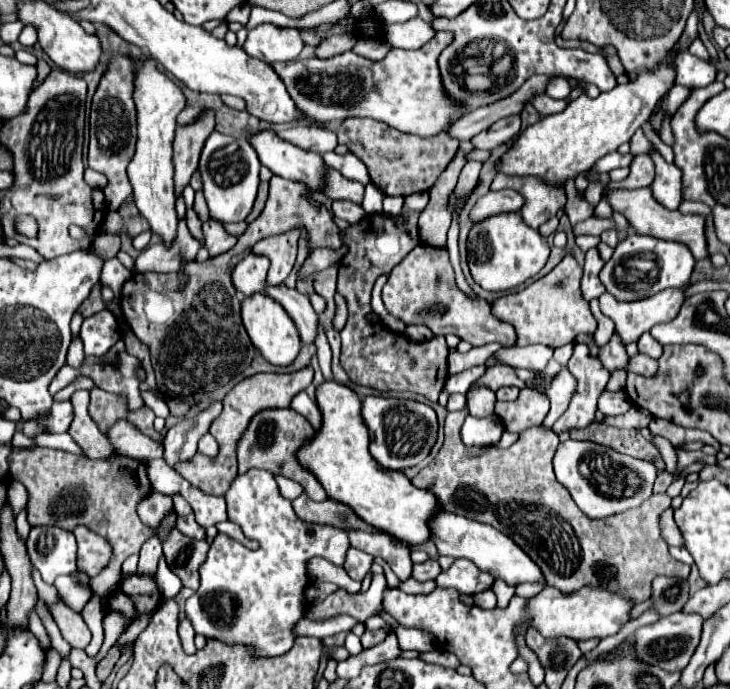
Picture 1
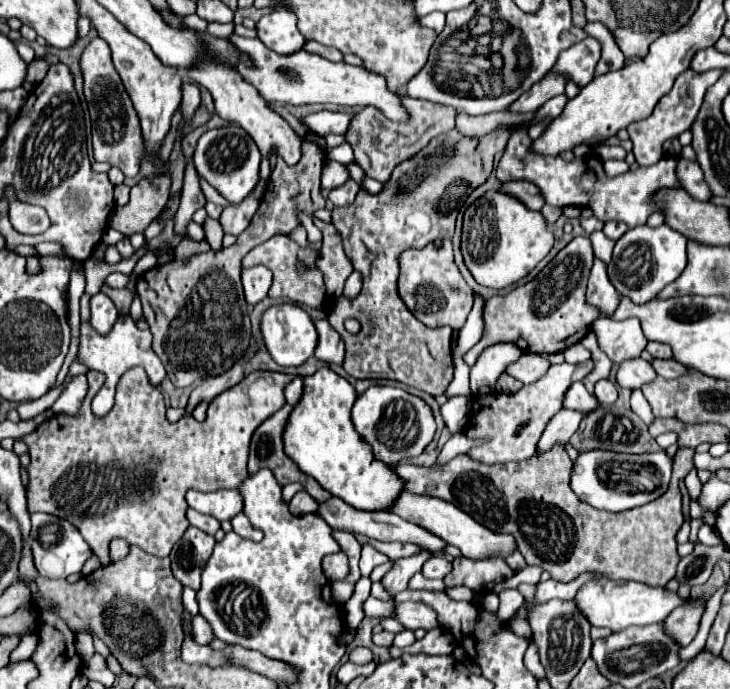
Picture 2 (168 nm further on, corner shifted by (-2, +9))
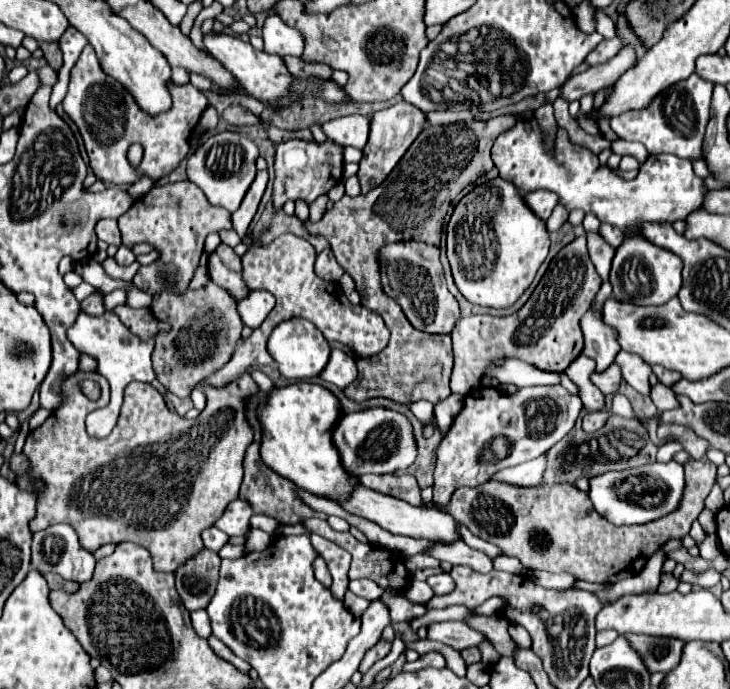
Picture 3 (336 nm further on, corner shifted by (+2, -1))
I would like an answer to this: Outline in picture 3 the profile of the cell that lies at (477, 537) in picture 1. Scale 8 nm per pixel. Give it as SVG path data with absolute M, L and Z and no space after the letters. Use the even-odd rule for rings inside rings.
M361 485L355 487L349 501L341 503L341 507L353 515L375 521L379 527L383 527L391 533L397 533L397 535L405 535L405 537L413 537L413 539L427 539L433 543L455 543L461 539L461 535L457 531L457 523L449 513L439 511L439 509L431 509L431 507L413 507L411 503L405 503L397 497L381 495L377 491L365 489Z

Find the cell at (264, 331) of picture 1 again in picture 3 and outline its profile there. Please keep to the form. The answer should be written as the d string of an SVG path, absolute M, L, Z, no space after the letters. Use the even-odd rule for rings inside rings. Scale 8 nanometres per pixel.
M301 317L279 323L267 341L267 349L269 349L269 355L275 359L279 373L287 379L309 379L309 377L319 375L321 369L325 367L325 363L329 359L329 351L331 351L327 339L321 335L321 331L313 323L309 323L307 319L301 319Z

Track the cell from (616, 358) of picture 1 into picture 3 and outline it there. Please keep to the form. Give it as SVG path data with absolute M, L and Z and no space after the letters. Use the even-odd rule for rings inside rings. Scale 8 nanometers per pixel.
M663 383L651 385L649 397L651 397L651 401L655 403L655 407L657 407L659 411L667 411L667 409L673 409L673 407L677 407L675 393L673 393L669 387L665 387Z

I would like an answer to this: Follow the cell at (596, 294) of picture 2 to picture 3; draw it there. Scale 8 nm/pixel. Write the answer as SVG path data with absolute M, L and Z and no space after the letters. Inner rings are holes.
M589 307L589 311L581 317L581 331L585 337L583 355L595 359L597 371L607 369L613 363L617 351L621 349L617 343L615 327L603 321L601 311L595 311L593 307Z

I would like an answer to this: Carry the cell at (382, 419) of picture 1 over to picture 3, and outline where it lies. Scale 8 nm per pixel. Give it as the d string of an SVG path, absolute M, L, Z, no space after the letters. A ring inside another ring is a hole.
M369 407L341 417L333 429L333 443L341 453L343 467L357 477L365 473L395 473L411 467L417 457L417 441L409 419L385 407Z

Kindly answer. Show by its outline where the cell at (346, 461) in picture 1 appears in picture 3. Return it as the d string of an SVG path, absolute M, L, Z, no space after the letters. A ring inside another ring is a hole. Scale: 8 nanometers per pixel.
M307 381L277 387L261 407L259 417L263 423L261 457L265 465L313 495L335 503L349 499L353 487L359 485L359 477L345 471L333 443L333 429L341 419L341 403L329 389Z

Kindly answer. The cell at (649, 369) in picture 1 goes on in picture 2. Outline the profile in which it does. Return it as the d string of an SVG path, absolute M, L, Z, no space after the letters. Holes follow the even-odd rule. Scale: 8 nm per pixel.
M655 359L653 361L653 369L665 379L677 379L677 377L683 377L683 375L689 373L689 369L685 365L681 365L679 361L675 361L675 359L669 359L669 361Z

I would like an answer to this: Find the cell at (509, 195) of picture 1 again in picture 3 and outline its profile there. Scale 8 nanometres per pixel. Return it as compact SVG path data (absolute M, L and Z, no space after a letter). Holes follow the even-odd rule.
M531 191L531 193L523 193L523 199L527 203L527 207L539 217L539 219L547 219L553 211L553 207L557 205L557 195L549 193L549 191Z

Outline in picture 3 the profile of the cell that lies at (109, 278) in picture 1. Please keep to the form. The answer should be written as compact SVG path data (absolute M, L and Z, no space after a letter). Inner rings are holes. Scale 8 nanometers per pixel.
M103 219L97 223L97 237L109 245L119 247L121 245L121 235L115 219Z

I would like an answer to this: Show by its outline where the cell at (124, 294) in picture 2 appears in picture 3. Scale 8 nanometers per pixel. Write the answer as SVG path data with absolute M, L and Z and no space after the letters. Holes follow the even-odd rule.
M119 305L113 309L113 313L131 329L133 335L141 339L155 337L155 333L163 327L163 323L157 323L153 319L153 313L149 309L131 309L127 305Z

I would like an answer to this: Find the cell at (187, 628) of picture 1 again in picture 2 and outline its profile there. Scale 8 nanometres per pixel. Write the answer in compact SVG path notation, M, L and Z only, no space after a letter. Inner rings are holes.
M201 615L193 617L193 639L199 645L209 645L213 641L213 629Z

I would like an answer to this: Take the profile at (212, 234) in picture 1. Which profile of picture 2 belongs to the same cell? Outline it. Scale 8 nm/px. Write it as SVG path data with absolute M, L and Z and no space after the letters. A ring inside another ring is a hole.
M249 195L239 205L229 205L221 215L223 231L231 233L231 235L241 235L247 229L247 225L251 223L251 217L255 215L257 207L259 207L259 199L255 199L253 195Z

